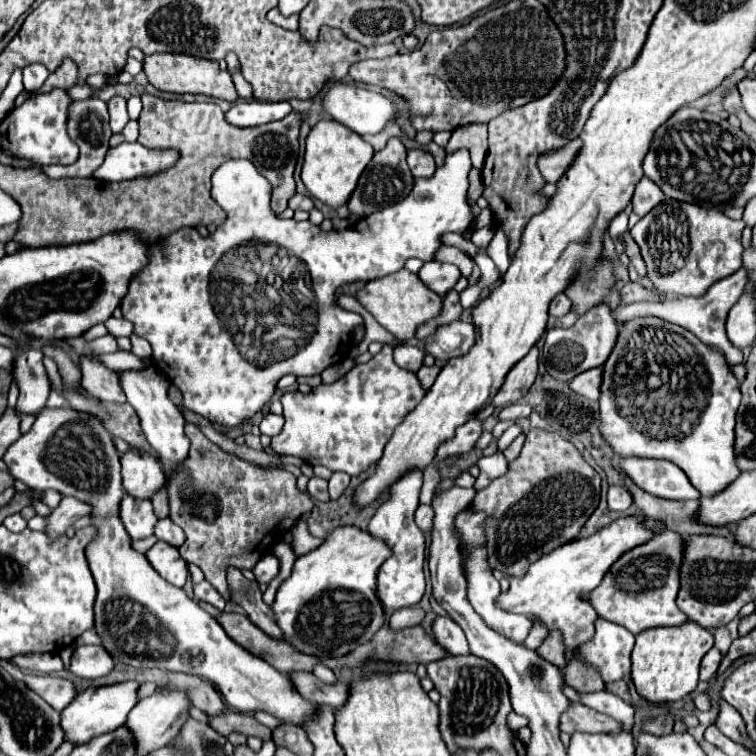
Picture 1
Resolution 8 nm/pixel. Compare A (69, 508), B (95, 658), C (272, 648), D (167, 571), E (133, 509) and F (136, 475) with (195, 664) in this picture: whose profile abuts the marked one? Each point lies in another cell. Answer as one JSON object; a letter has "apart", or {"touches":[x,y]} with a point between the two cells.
{"A":{"touches":[81,500]},"B":{"touches":[108,654]},"C":{"touches":[247,649]},"D":{"touches":[160,574]},"E":{"touches":[119,517]},"F":{"touches":[120,473]}}

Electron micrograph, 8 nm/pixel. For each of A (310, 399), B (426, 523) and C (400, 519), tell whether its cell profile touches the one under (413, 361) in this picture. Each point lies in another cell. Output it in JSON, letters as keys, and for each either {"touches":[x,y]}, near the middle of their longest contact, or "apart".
{"A":{"touches":[399,365]},"B":"apart","C":"apart"}

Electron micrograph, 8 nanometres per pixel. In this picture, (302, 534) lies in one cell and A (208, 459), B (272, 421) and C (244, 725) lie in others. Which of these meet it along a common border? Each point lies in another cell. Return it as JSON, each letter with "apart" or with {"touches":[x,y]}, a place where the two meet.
{"A":{"touches":[294,524]},"B":"apart","C":"apart"}

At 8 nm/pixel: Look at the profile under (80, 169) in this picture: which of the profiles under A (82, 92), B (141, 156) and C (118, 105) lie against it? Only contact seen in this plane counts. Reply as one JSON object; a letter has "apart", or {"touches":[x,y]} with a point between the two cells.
{"A":{"touches":[82,99]},"B":{"touches":[101,163]},"C":{"touches":[109,117]}}

